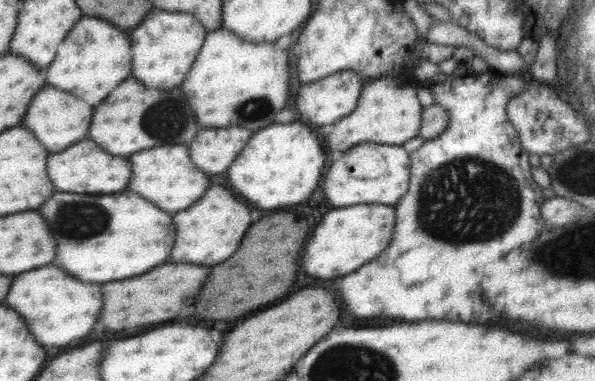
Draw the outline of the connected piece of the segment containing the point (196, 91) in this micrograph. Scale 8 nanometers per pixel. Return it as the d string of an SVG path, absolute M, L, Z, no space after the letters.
M224 26L207 33L197 59L180 85L201 128L245 127L254 134L275 123L275 111L286 107L290 94L289 50L283 45L286 44L244 41Z

